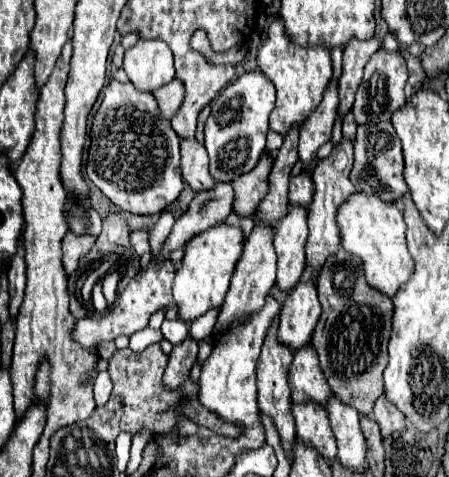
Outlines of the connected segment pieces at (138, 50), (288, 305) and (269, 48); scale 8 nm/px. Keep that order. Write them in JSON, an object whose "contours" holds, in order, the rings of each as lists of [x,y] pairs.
{"contours":[[[[138,40],[124,54],[124,70],[140,92],[154,92],[176,76],[172,50],[160,40]]],[[[304,280],[290,292],[282,306],[278,324],[280,344],[284,344],[292,352],[308,346],[318,318],[320,302],[316,296],[316,284],[312,280]]],[[[280,18],[272,22],[268,40],[258,52],[258,68],[264,72],[264,76],[268,76],[268,80],[272,80],[276,88],[276,106],[270,114],[270,128],[282,136],[286,136],[292,126],[302,126],[304,120],[308,120],[316,106],[320,106],[324,90],[332,78],[330,50],[324,46],[314,48],[294,46],[288,40],[288,34],[284,32]]]]}

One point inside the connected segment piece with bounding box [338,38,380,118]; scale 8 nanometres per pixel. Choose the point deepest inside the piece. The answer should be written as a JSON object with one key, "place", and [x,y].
{"place":[358,53]}

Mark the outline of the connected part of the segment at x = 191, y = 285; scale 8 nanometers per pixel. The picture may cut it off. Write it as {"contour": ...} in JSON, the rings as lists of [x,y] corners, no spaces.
{"contour":[[[226,224],[212,226],[204,230],[202,234],[194,236],[186,244],[184,248],[186,256],[180,268],[176,270],[176,278],[172,284],[172,296],[178,306],[178,320],[190,324],[196,318],[200,318],[204,312],[208,312],[210,308],[220,308],[224,304],[224,296],[228,292],[232,272],[236,268],[236,262],[242,256],[242,246],[244,246],[244,240],[242,240],[240,228],[226,226]]]}

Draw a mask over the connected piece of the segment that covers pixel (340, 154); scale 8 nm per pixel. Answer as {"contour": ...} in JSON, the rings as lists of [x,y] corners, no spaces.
{"contour":[[[342,140],[338,148],[332,150],[332,154],[326,160],[320,160],[312,180],[314,180],[314,200],[308,206],[308,230],[310,236],[306,240],[306,266],[312,268],[312,274],[318,276],[322,272],[328,258],[332,258],[340,248],[340,232],[336,224],[336,212],[344,200],[348,200],[352,194],[356,194],[356,188],[348,180],[348,174],[352,170],[352,144],[348,140]]]}

